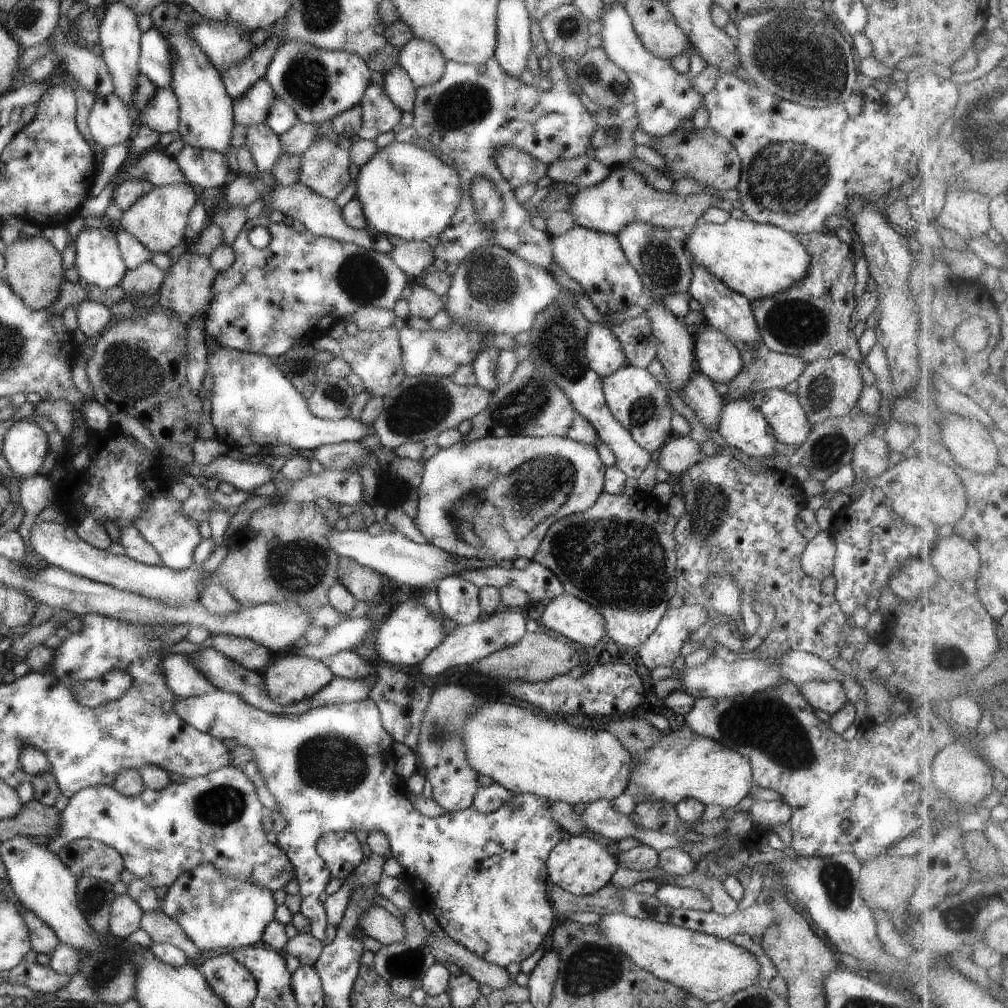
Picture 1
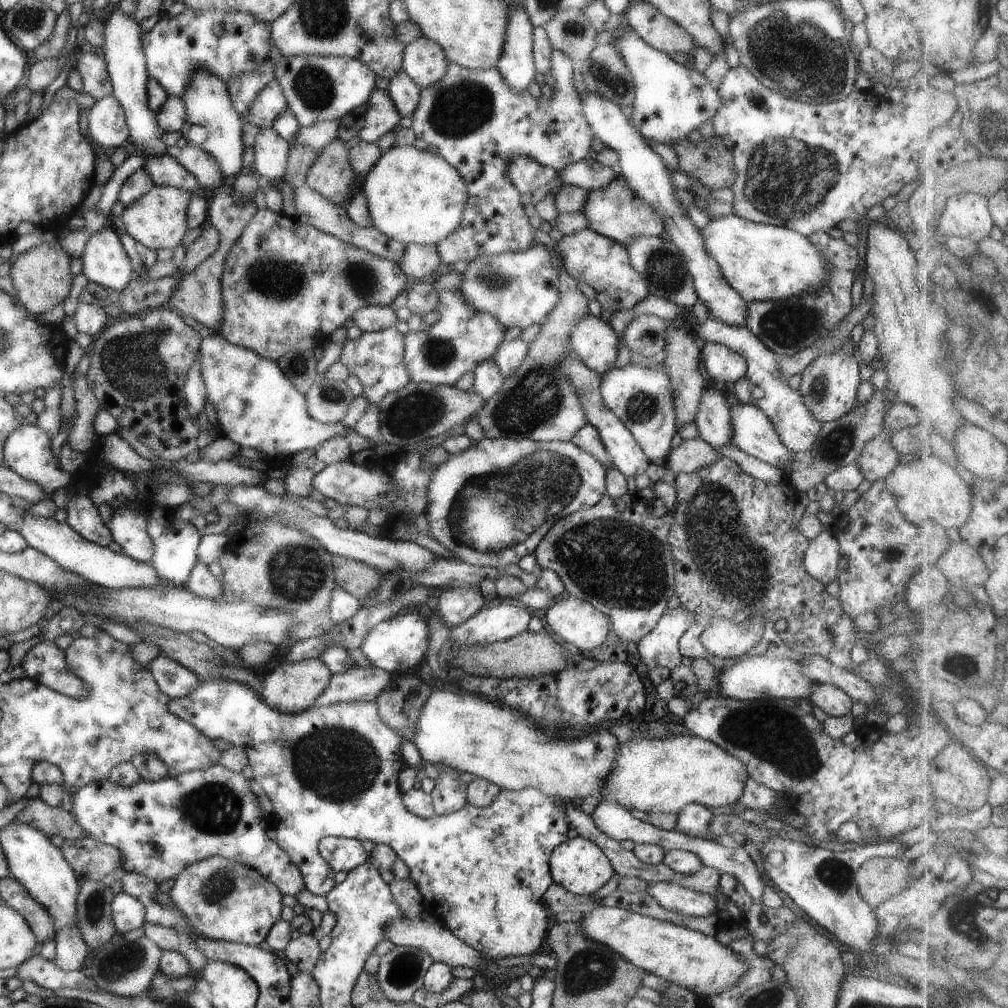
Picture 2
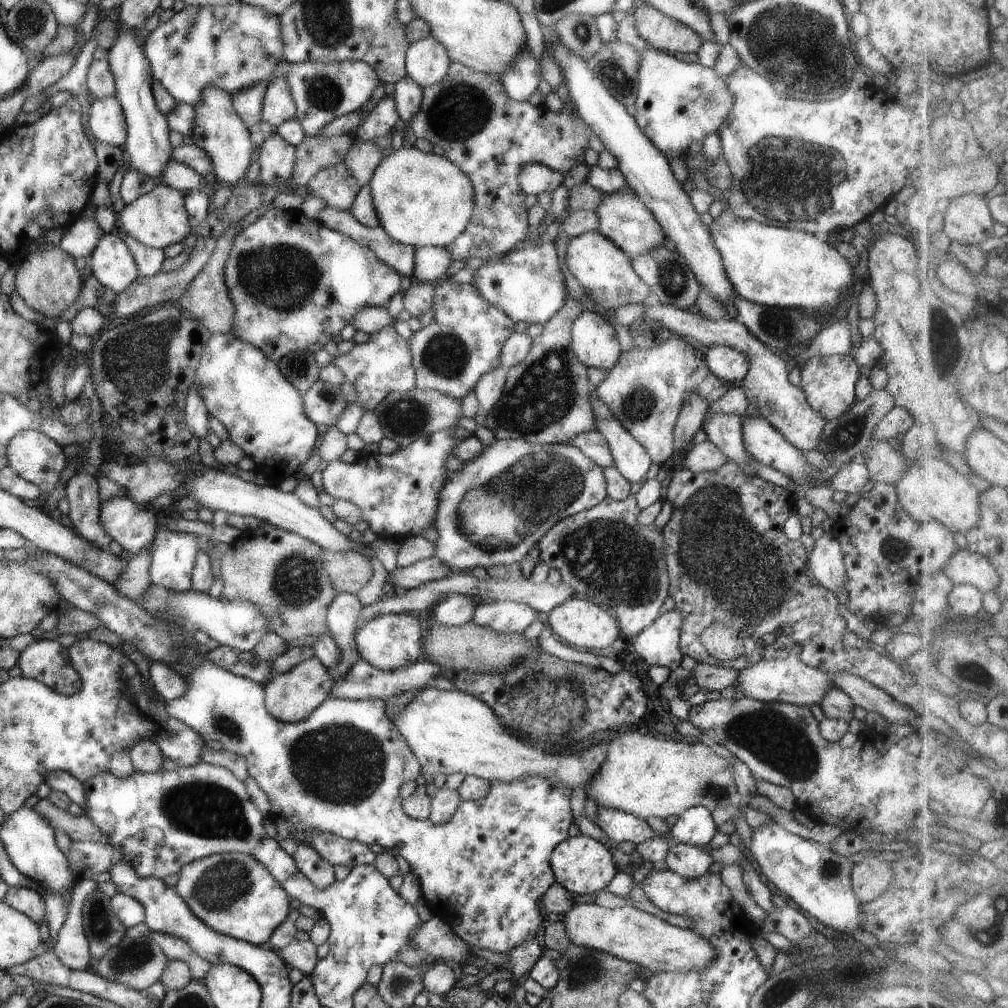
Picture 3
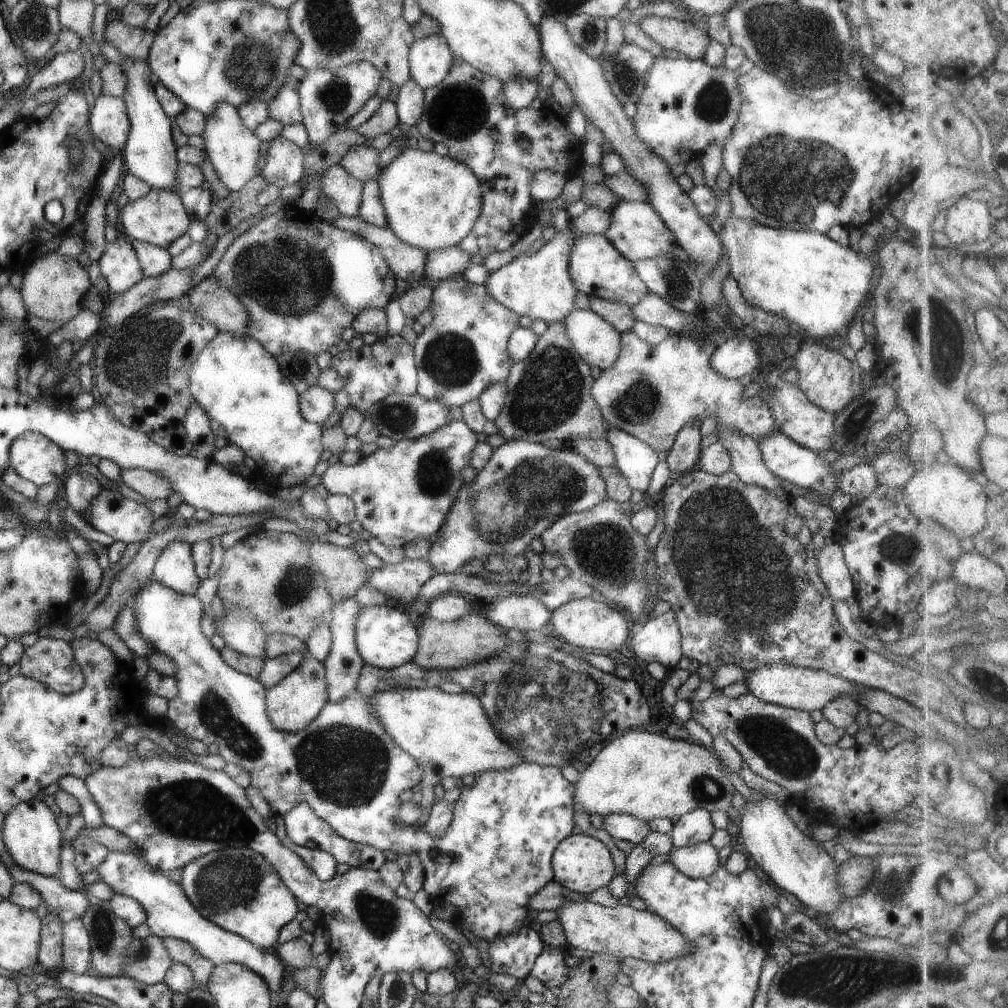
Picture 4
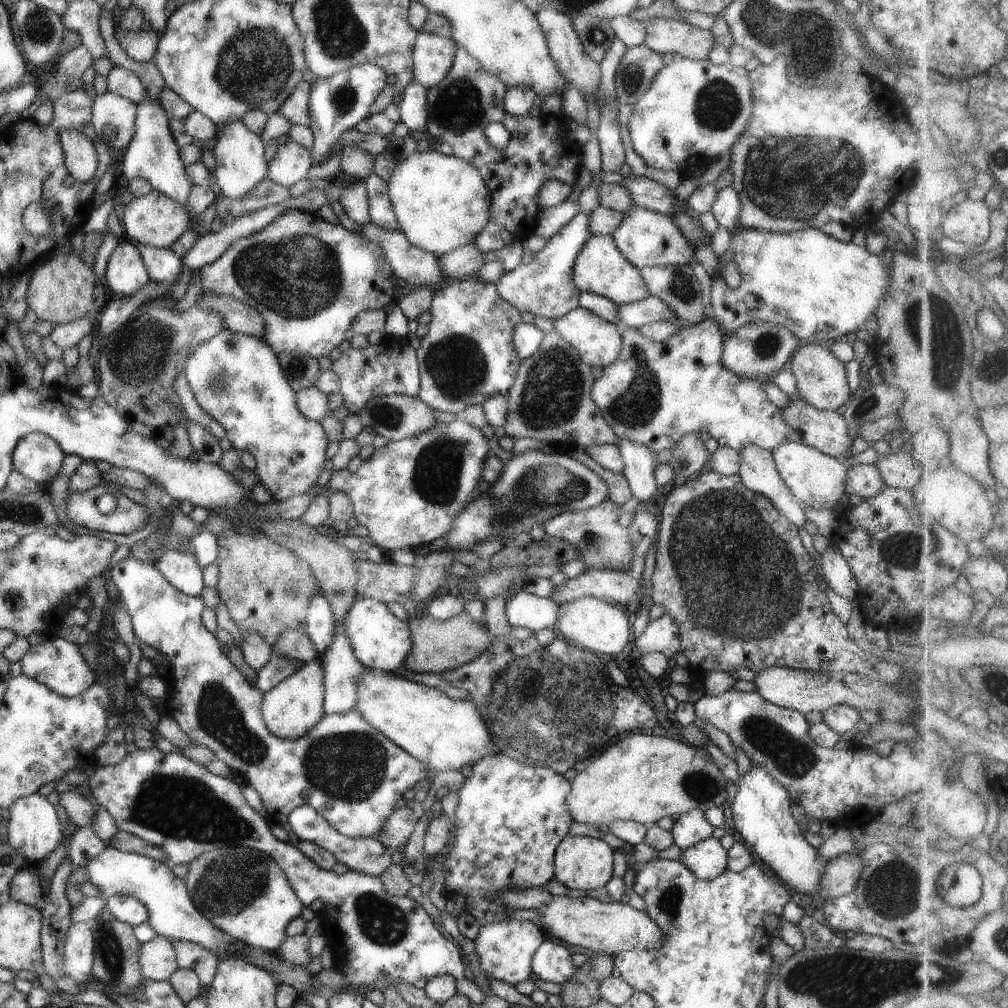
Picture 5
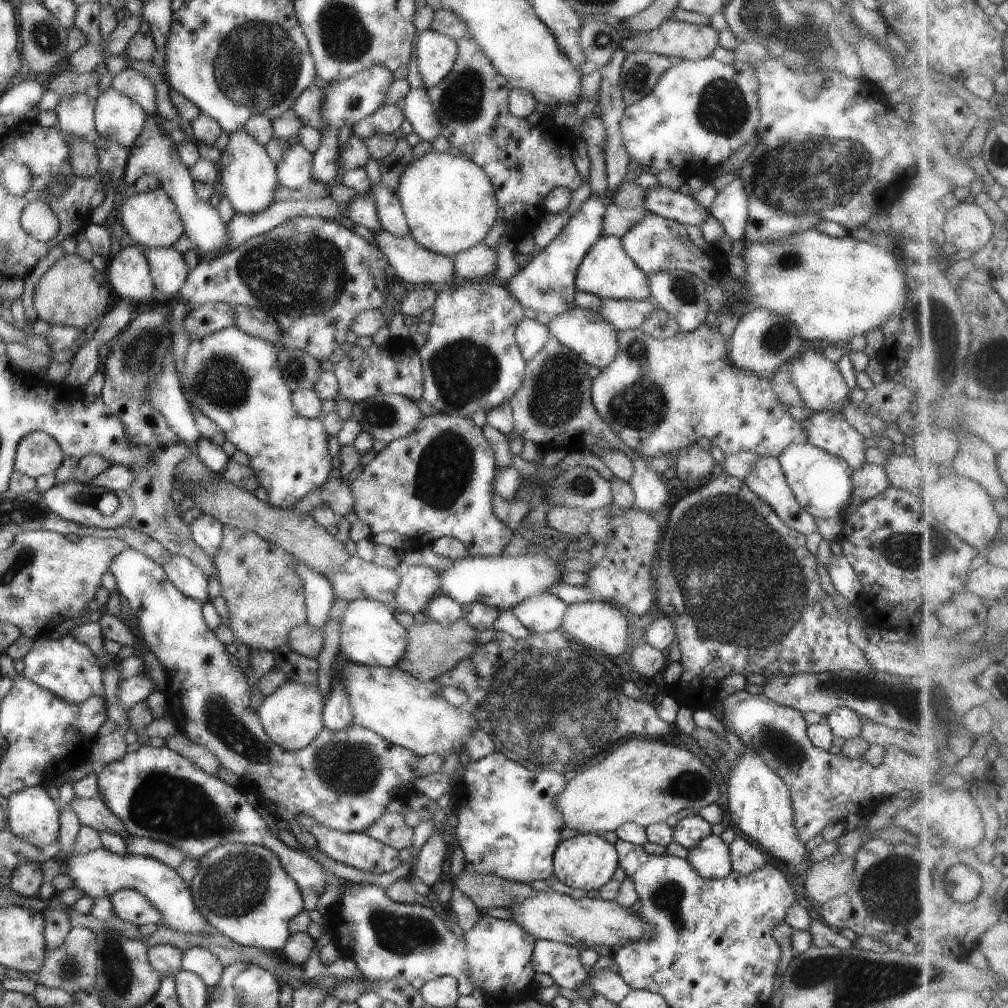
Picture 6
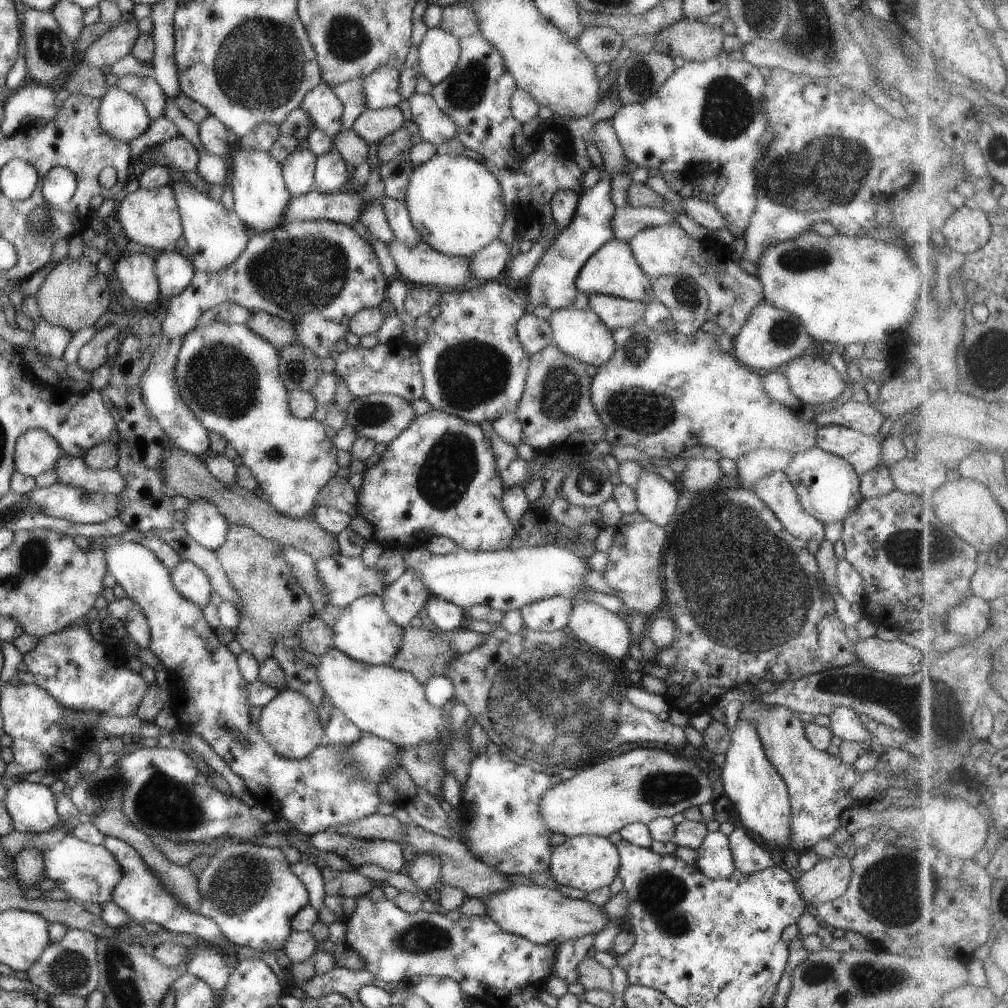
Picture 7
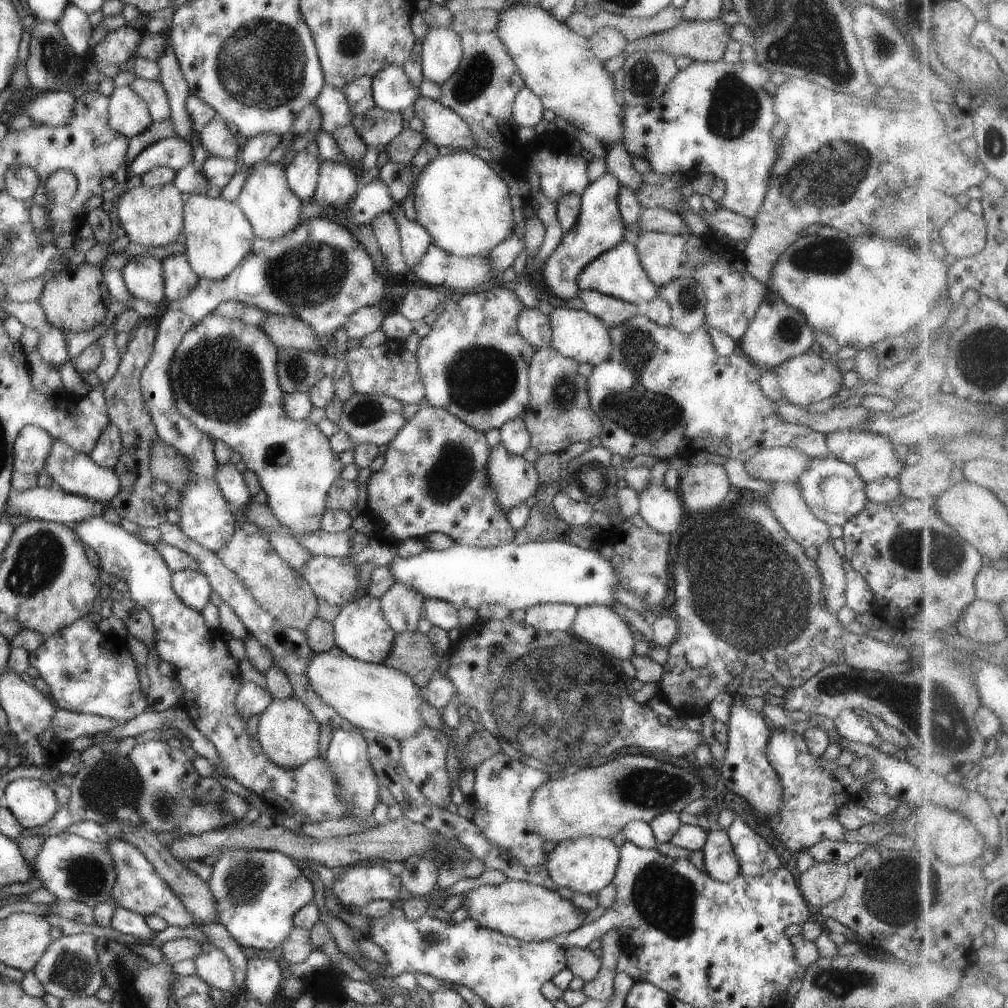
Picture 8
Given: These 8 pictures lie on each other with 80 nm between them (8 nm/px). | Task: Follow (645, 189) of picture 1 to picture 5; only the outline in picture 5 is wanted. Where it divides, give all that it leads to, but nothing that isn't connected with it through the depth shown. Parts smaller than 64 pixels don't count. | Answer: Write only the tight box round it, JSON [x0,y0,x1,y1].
[611,204,694,267]

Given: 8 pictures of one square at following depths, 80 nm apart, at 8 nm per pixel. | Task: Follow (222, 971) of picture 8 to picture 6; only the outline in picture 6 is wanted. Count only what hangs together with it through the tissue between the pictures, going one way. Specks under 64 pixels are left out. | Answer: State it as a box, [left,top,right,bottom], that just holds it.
[181,946,223,986]

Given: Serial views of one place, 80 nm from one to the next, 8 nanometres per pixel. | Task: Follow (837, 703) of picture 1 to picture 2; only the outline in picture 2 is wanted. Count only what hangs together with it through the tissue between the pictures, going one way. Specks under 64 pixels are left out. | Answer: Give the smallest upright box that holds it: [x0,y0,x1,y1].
[808,683,853,717]

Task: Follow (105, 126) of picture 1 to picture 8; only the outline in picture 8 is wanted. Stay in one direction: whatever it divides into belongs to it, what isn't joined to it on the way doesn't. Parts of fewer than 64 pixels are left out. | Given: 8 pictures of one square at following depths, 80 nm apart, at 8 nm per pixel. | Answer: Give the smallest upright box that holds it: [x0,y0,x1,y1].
[108,88,153,138]

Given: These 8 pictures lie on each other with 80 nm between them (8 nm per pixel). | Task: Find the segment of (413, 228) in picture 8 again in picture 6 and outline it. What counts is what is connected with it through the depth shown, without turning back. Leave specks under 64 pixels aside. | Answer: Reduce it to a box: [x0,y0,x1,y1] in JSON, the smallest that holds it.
[364,159,409,236]

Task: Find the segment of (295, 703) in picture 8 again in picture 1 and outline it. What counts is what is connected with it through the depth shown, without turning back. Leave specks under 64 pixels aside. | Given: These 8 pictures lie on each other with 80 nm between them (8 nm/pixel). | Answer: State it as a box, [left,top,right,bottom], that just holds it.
[263,654,335,705]

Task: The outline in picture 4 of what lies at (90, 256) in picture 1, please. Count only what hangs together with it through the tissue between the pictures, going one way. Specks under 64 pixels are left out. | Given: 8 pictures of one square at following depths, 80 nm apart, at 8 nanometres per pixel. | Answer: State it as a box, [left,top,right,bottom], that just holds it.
[97,233,145,294]

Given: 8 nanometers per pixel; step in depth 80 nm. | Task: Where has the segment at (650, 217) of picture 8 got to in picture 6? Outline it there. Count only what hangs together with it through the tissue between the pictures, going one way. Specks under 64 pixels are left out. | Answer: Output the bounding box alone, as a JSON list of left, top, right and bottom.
[602,202,650,239]

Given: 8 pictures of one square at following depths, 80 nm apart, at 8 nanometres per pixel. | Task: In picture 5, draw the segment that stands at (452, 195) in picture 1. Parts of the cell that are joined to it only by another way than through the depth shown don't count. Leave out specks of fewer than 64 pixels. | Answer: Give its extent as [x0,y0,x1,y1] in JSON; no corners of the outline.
[387,149,491,257]

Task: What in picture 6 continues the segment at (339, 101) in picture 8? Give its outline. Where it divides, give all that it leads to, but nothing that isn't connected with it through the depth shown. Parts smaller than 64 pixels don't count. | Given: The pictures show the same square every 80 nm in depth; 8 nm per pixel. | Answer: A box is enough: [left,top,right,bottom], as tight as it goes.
[290,83,327,129]

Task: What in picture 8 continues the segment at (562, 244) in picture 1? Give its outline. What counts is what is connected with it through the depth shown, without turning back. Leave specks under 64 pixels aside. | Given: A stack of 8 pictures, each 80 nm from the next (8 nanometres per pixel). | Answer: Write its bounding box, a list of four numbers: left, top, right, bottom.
[576,240,658,308]

